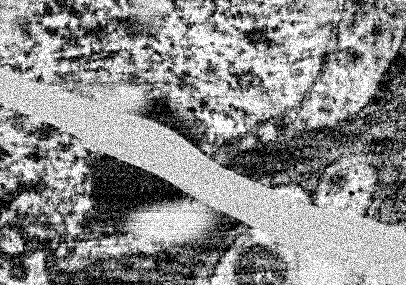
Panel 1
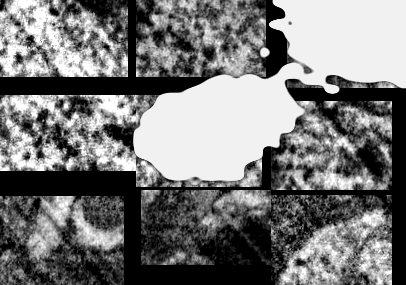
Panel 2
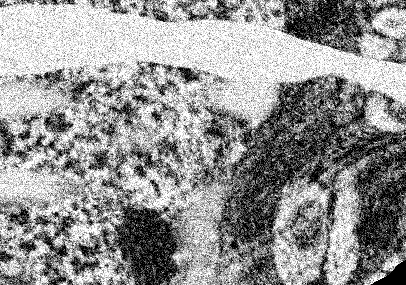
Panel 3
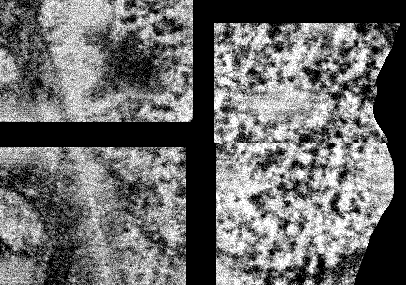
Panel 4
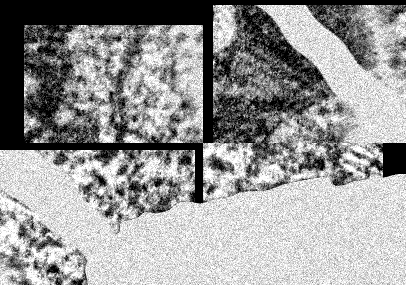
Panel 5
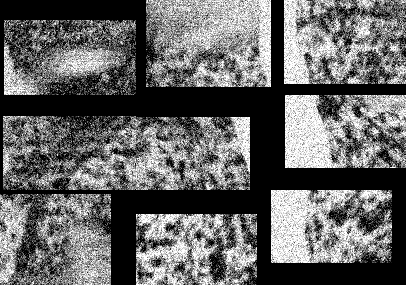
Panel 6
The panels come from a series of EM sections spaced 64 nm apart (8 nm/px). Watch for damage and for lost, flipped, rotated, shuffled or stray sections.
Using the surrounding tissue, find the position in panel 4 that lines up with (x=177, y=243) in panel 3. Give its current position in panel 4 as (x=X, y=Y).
(x=102, y=85)

